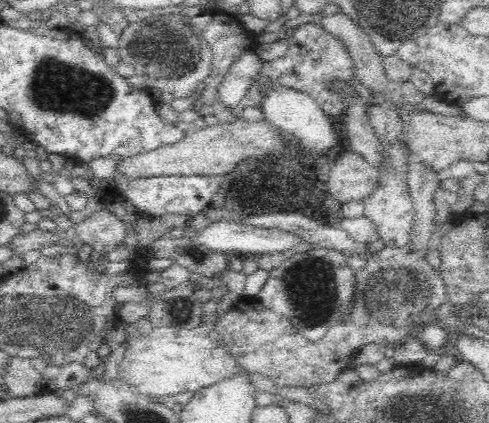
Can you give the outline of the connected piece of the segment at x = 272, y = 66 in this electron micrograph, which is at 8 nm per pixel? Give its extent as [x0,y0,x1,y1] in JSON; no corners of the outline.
[259,22,360,118]

